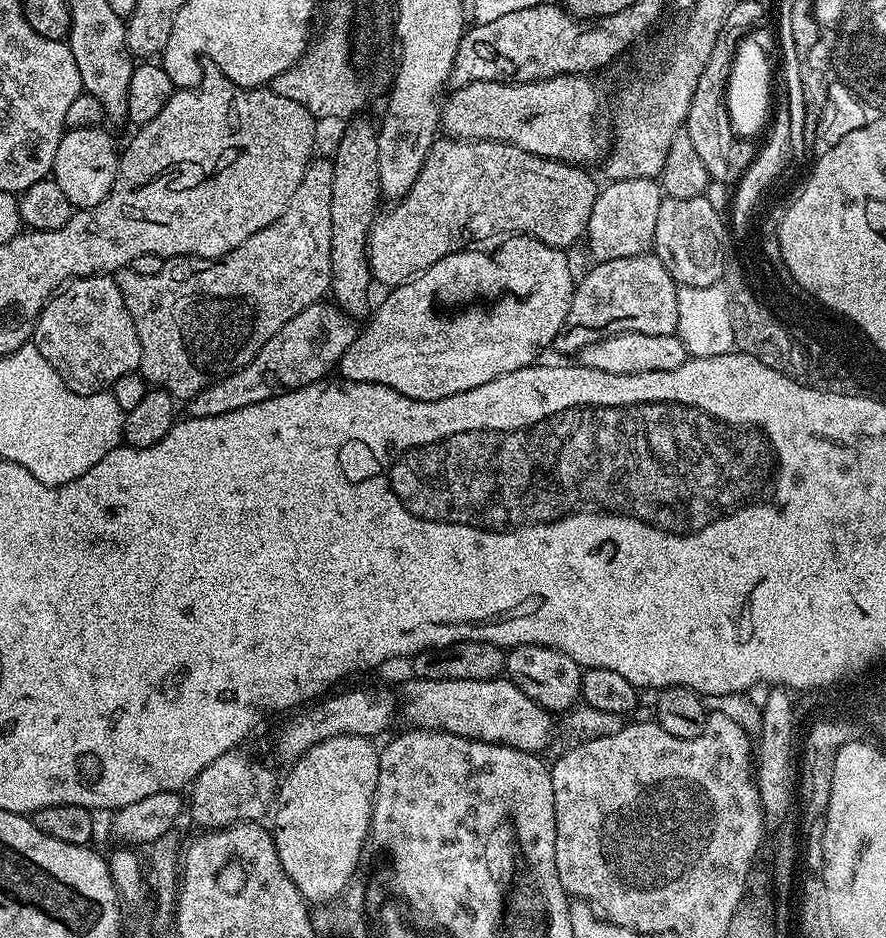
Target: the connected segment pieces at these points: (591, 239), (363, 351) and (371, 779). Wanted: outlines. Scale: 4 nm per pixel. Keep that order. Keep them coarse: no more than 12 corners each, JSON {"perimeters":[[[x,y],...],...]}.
{"perimeters":[[[626,178],[596,193],[586,233],[596,262],[652,248],[662,189]],[[509,235],[387,293],[345,380],[450,398],[537,363],[561,249]],[[318,742],[274,801],[278,858],[305,901],[335,900],[372,826],[380,753]]]}

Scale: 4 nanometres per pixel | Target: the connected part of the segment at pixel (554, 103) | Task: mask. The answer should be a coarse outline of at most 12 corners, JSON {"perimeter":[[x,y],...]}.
{"perimeter":[[584,74],[479,80],[443,101],[454,140],[547,160],[610,151]]}

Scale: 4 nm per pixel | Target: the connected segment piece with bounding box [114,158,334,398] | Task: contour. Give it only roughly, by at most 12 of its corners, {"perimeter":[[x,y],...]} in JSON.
{"perimeter":[[332,160],[217,260],[114,279],[173,398],[245,368],[332,286]]}

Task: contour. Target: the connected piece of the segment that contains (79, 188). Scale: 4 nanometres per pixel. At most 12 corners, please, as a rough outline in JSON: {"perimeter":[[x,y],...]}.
{"perimeter":[[68,128],[51,179],[73,209],[98,206],[120,169],[112,136]]}

